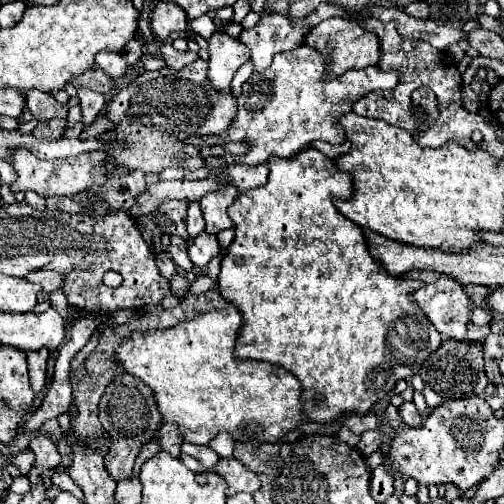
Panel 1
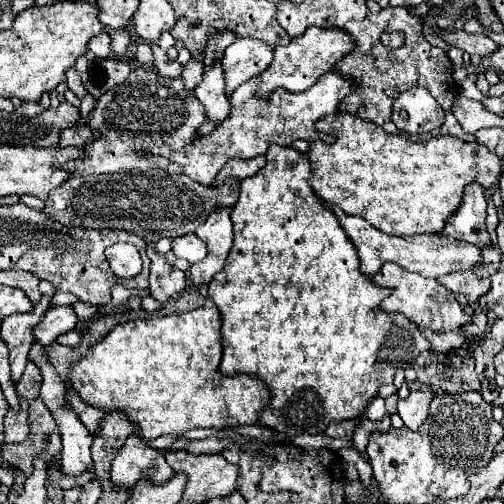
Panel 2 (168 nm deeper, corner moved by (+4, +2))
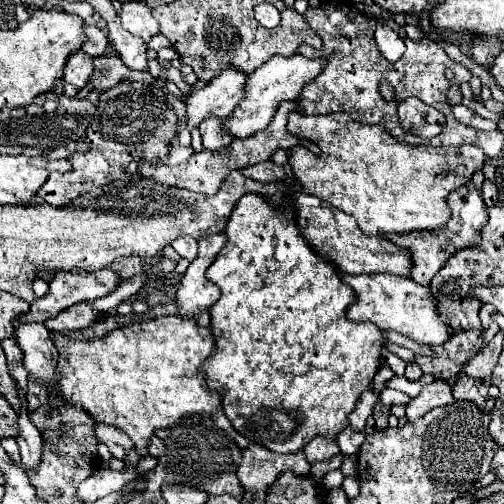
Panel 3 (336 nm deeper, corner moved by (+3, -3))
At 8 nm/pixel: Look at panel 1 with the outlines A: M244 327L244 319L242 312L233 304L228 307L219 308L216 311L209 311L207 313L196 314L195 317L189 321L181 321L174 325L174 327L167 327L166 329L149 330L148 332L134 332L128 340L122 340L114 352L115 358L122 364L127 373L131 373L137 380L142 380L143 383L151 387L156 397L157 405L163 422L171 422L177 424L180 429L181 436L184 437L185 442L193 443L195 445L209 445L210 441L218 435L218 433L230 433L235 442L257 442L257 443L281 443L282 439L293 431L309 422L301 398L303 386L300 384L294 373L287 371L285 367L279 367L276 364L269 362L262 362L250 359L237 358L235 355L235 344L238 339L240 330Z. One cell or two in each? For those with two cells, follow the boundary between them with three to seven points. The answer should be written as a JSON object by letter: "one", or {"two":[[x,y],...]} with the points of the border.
{"A":"one"}

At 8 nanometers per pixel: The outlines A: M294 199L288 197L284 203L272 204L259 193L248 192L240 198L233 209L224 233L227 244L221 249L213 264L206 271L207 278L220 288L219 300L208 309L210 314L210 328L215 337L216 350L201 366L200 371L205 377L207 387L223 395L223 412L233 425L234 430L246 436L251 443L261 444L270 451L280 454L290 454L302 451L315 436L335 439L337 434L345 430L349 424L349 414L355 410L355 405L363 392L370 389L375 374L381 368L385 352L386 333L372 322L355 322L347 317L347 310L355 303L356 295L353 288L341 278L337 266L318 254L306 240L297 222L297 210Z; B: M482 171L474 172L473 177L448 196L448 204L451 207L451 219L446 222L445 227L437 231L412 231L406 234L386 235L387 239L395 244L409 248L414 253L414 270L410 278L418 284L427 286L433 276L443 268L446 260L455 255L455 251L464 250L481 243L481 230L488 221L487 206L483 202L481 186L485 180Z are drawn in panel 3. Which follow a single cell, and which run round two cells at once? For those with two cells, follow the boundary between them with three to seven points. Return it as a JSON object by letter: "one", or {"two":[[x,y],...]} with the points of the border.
{"A":"one","B":"one"}

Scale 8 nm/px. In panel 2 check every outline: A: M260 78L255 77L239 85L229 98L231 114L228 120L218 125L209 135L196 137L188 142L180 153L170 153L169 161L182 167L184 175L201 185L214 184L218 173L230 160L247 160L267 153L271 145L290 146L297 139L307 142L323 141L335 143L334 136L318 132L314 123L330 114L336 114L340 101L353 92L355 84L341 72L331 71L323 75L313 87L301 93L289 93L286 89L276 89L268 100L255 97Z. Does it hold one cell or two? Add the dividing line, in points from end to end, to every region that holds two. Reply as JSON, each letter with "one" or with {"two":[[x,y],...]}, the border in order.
{"A":"one"}

